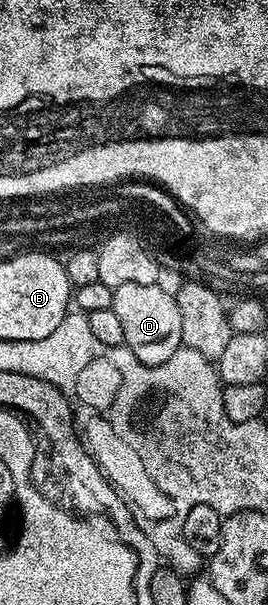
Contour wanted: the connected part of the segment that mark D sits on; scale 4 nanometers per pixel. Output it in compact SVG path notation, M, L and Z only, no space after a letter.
M121 285L115 288L115 301L111 310L117 313L121 325L125 328L126 346L141 361L150 367L156 367L179 352L183 342L181 309L174 294L166 291L163 285Z

